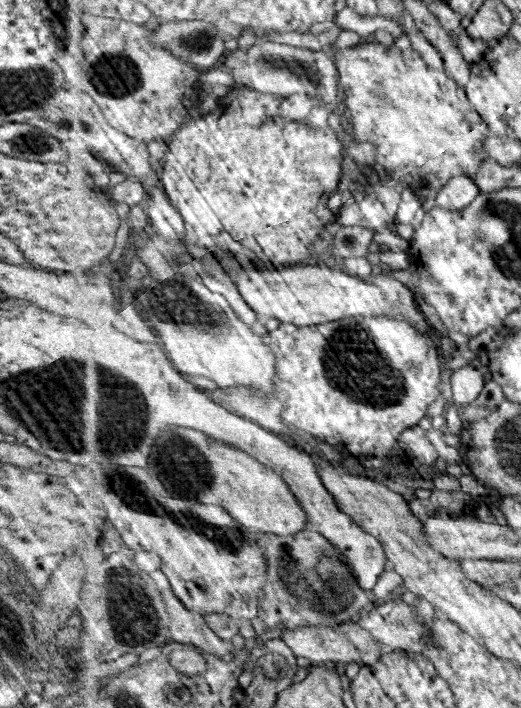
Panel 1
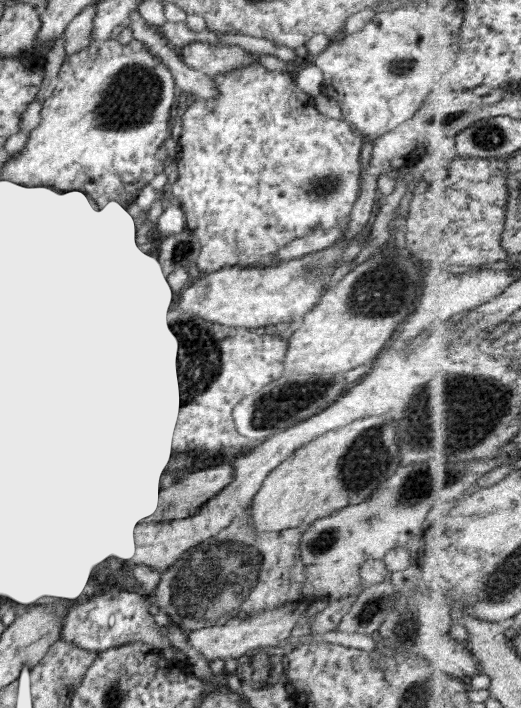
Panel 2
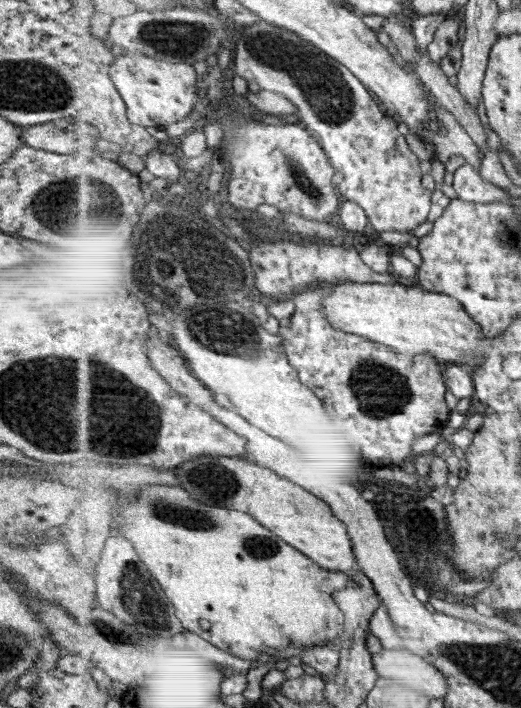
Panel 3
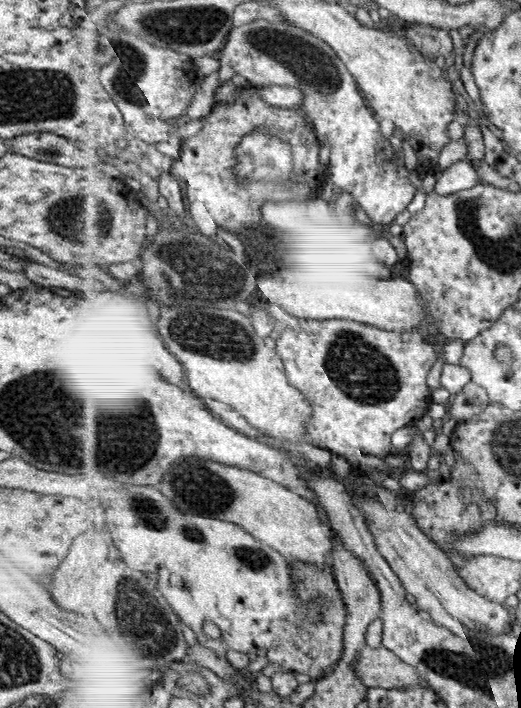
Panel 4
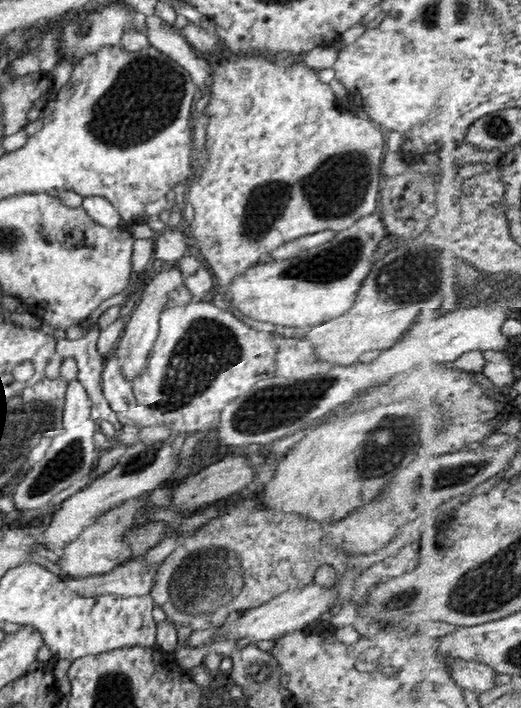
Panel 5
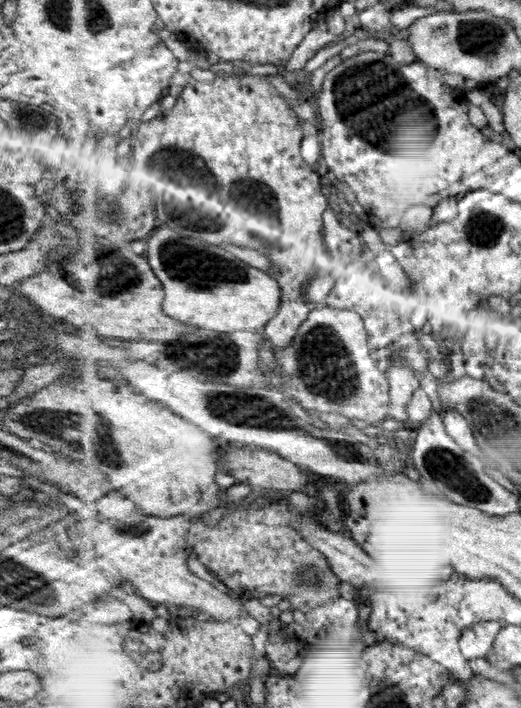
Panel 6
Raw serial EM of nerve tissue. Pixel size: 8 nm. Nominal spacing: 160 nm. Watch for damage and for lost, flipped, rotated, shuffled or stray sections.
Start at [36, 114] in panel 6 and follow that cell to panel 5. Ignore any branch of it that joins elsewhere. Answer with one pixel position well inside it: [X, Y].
[505, 130]

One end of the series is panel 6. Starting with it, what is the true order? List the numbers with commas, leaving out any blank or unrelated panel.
6, 5, 2, 1, 4, 3

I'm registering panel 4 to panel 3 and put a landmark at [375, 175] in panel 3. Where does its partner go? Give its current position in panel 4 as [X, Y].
[368, 164]

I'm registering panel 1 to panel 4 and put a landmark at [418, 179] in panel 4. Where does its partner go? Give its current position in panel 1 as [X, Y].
[433, 185]

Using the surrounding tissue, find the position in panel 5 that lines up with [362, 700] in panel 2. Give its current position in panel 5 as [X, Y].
[352, 702]

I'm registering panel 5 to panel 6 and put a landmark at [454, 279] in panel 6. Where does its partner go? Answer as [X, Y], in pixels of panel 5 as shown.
[70, 278]

